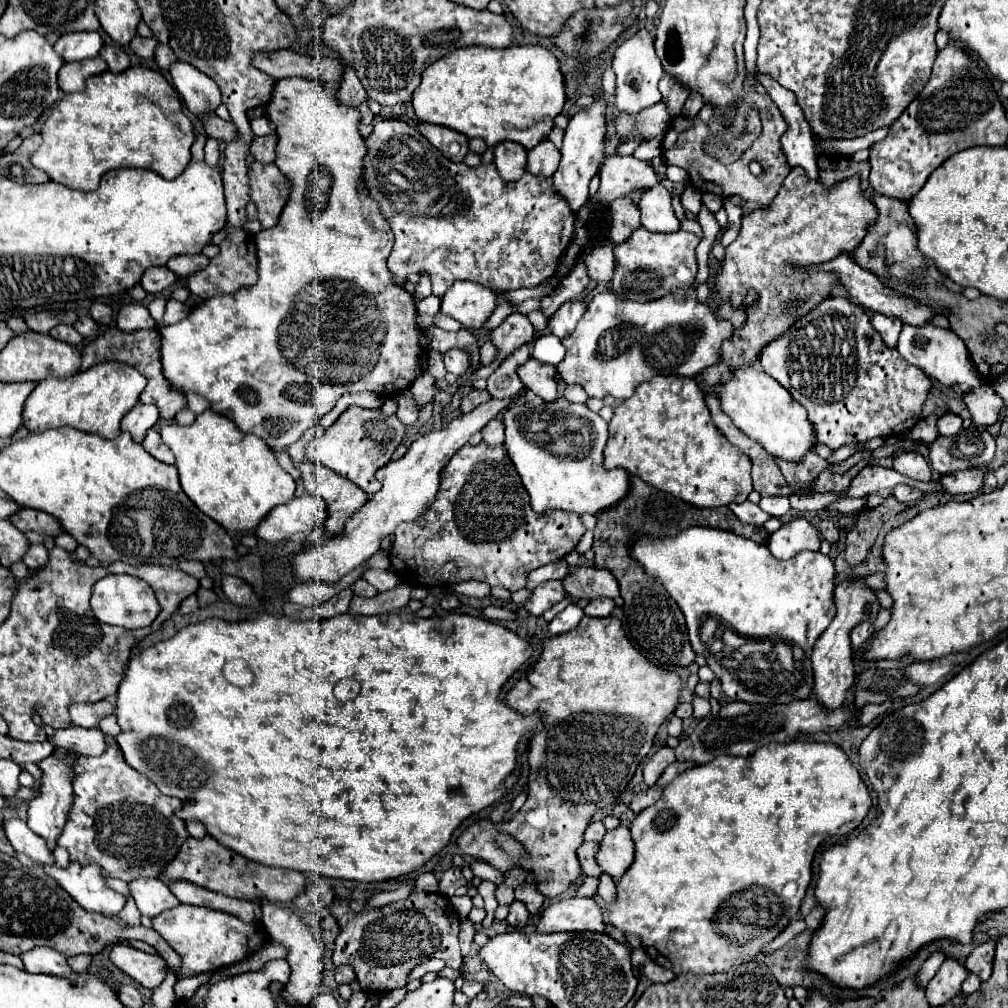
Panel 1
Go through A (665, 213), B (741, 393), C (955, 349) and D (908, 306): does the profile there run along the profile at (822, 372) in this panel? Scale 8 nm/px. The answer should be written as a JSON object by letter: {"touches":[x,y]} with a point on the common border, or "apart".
{"A":"apart","B":{"touches":[794,399]},"C":{"touches":[911,364]},"D":{"touches":[860,305]}}

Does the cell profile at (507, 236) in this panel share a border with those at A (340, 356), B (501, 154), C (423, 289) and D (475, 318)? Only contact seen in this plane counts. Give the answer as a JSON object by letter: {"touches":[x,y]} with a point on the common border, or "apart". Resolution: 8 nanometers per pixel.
{"A":{"touches":[381,214]},"B":{"touches":[501,176]},"C":{"touches":[430,279]},"D":{"touches":[471,280]}}

